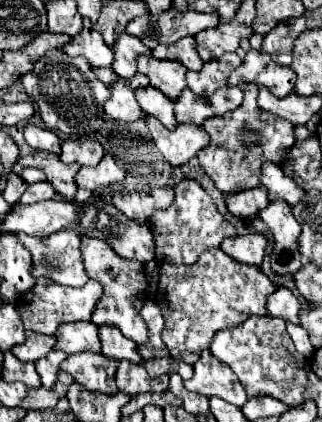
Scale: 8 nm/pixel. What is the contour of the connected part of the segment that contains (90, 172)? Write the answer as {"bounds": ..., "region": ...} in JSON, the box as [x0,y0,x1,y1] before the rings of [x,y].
{"bounds":[75,154,125,192],"region":[[[111,154],[103,156],[103,160],[93,168],[83,166],[75,178],[77,186],[87,188],[91,192],[101,192],[103,188],[107,188],[111,184],[119,184],[123,180],[125,180],[125,172],[117,166],[117,162]]]}

